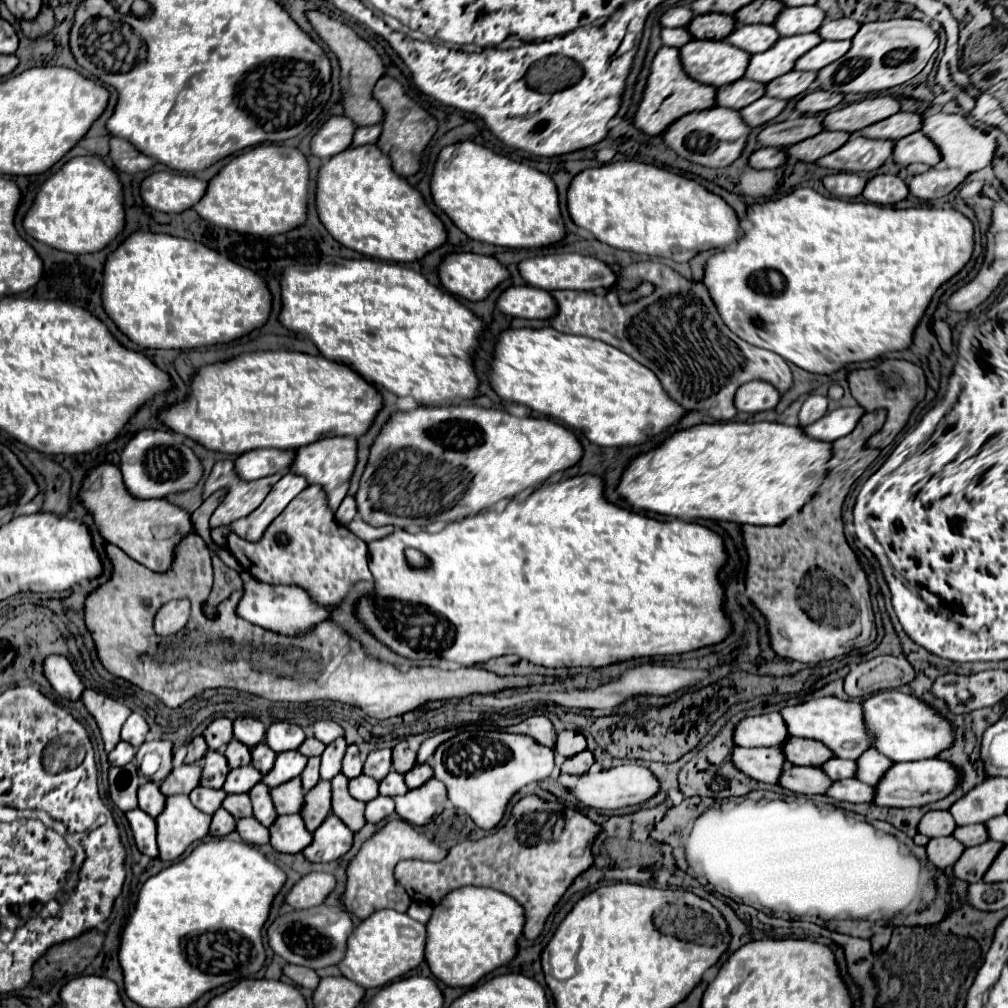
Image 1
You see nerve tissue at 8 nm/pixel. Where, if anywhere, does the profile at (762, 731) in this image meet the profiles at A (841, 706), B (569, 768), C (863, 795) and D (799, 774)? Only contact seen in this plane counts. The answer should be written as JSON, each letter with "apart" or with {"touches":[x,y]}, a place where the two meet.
{"A":{"touches":[785,724]},"B":"apart","C":"apart","D":"apart"}

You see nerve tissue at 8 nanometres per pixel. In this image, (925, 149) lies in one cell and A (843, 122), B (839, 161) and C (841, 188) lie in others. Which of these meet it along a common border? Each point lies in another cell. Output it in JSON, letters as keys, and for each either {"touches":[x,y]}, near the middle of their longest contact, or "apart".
{"A":"apart","B":{"touches":[892,150]},"C":"apart"}

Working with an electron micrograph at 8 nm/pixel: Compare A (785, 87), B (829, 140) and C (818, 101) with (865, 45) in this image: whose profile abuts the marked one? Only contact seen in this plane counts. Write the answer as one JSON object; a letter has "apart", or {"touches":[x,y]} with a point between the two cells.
{"A":{"touches":[813,82]},"B":"apart","C":{"touches":[827,90]}}

